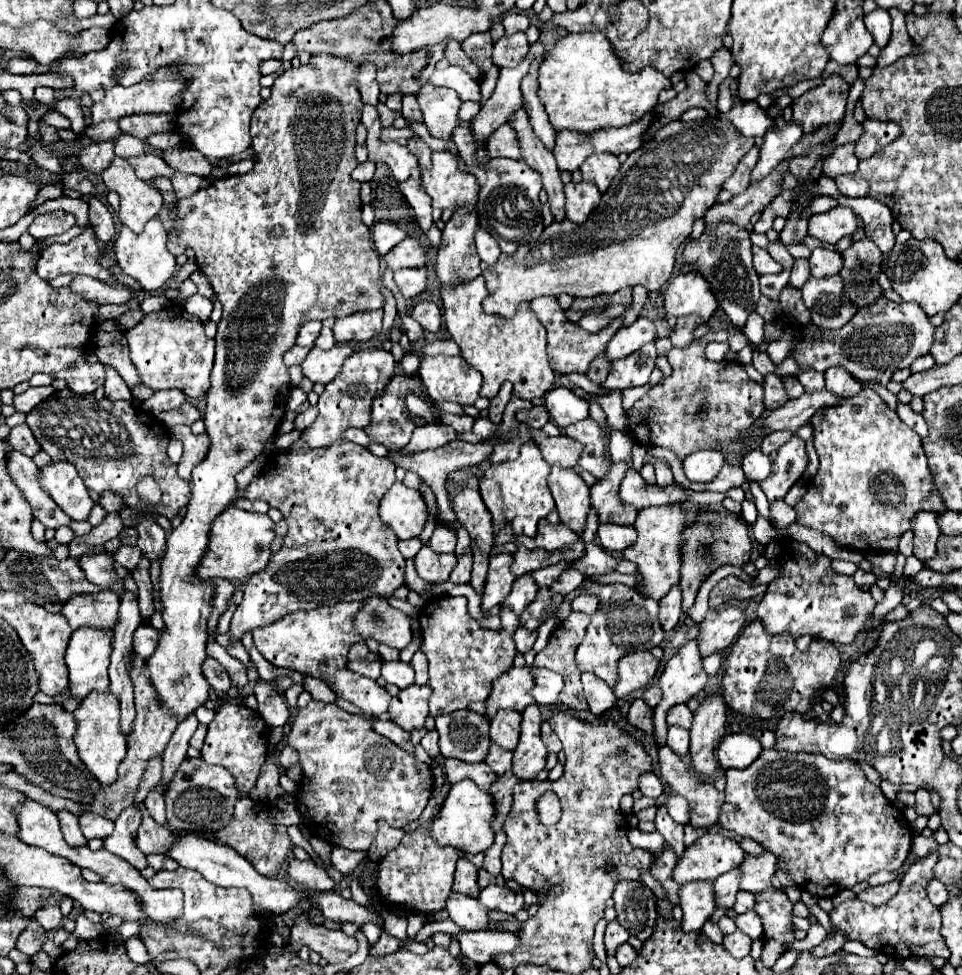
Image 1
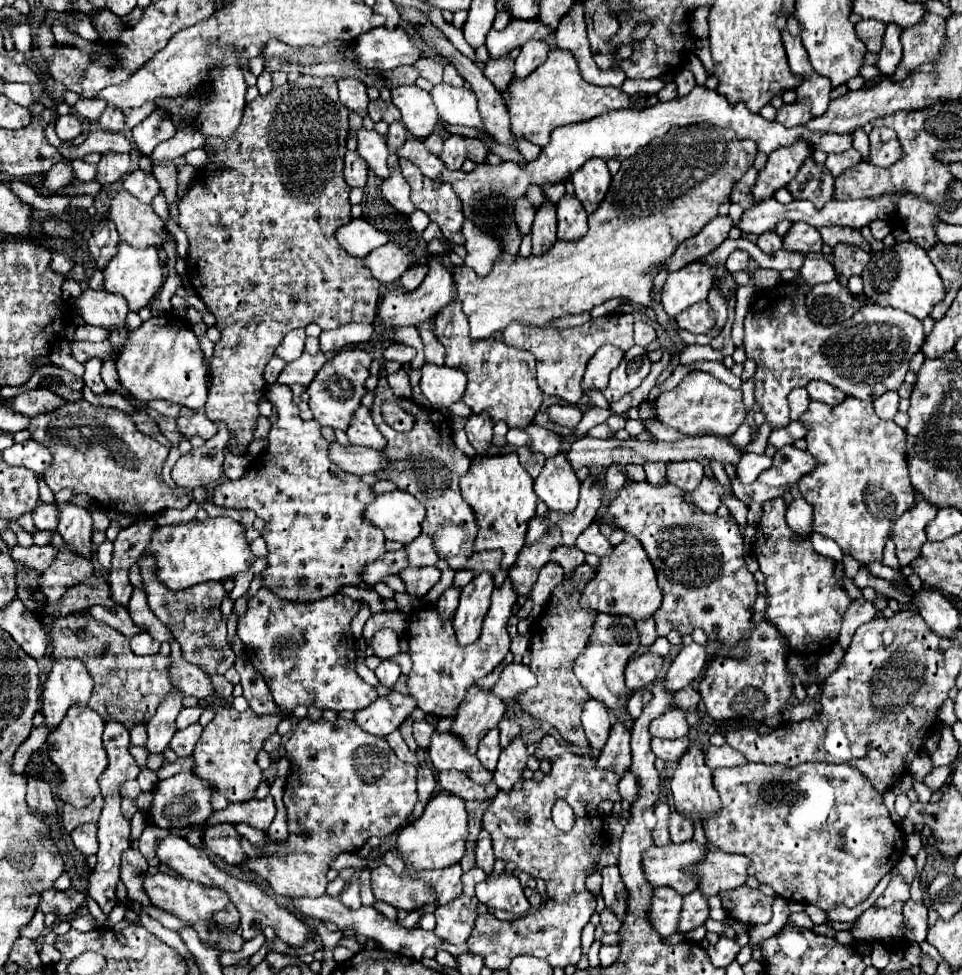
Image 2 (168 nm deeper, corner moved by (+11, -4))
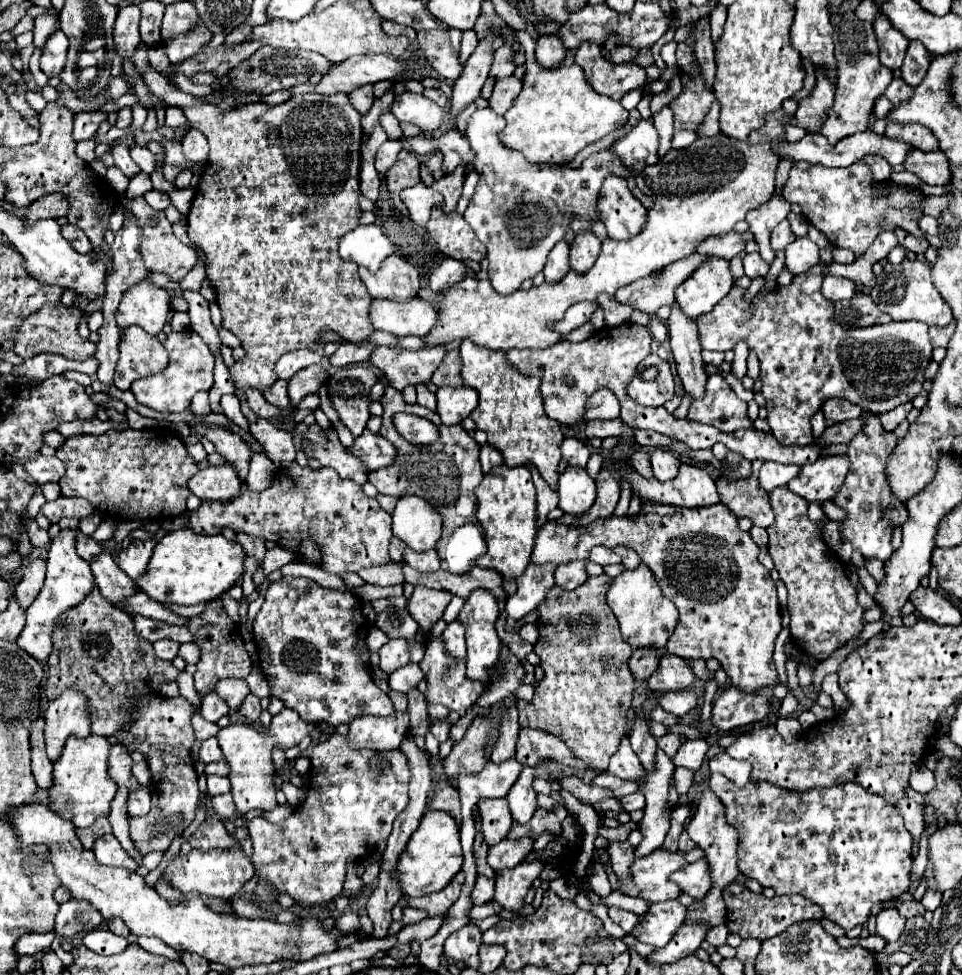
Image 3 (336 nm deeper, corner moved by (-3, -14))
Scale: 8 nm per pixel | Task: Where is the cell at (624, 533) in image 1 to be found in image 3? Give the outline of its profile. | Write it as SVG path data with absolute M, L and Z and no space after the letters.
M596 546L590 550L590 560L600 564L600 566L606 566L606 564L620 564L620 558L618 554L614 554L612 548L604 548L604 546Z

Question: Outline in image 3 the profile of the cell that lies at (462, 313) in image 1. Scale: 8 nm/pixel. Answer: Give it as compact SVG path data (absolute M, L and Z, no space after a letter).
M462 340L460 346L462 358L462 380L466 386L472 386L480 394L478 408L470 414L476 422L476 428L488 434L488 442L498 448L508 466L522 466L532 462L542 478L556 490L558 484L558 462L560 462L560 444L564 440L560 424L546 418L540 396L538 378L520 374L508 360L505 351L493 351L474 346L470 340Z

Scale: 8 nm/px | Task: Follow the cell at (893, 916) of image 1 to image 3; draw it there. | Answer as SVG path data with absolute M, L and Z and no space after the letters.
M890 908L890 910L882 910L878 916L878 926L876 926L876 932L886 940L886 942L896 942L904 930L904 924L906 924L906 918L902 918L898 914L896 908Z

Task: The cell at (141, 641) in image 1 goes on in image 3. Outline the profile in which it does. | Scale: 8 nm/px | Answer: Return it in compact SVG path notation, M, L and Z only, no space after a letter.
M158 640L158 642L154 642L154 650L156 650L156 656L160 660L172 660L178 654L178 646L180 644L176 644L172 640Z

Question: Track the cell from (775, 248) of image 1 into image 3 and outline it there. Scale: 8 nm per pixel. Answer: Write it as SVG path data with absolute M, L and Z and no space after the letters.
M782 220L782 222L774 228L774 232L772 232L772 248L774 248L774 252L784 250L784 248L786 248L790 242L794 242L794 240L796 240L796 236L792 234L788 220Z

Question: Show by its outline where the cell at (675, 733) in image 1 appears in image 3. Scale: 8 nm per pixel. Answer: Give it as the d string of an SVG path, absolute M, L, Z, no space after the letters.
M686 740L686 744L682 744L678 748L678 752L672 758L672 762L676 766L684 766L684 768L696 772L700 768L700 764L704 762L706 752L708 752L706 740Z

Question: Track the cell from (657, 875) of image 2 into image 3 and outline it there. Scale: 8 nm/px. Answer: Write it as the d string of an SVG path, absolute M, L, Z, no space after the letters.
M664 848L654 850L632 864L632 880L620 884L620 892L628 896L640 896L648 902L664 902L678 898L682 890L670 882L670 874L688 866L686 852L668 852Z

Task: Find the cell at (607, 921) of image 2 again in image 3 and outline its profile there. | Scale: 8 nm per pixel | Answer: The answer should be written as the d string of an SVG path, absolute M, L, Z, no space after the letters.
M608 908L608 914L610 914L610 918L626 932L626 934L630 934L632 930L634 930L634 926L636 926L636 922L638 922L638 916L634 914L634 912L626 912L626 910L622 910L622 908Z

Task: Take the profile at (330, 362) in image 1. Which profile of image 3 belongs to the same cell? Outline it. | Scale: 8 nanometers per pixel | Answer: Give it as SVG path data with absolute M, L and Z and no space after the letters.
M312 364L312 366L304 368L302 372L298 372L296 376L292 376L288 380L288 396L290 396L290 402L294 406L298 406L298 402L304 396L316 394L326 378L328 378L326 370L322 366L318 366L318 364Z

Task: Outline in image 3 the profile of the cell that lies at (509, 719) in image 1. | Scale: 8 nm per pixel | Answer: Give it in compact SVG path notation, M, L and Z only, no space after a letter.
M522 728L518 734L518 742L516 742L516 760L522 762L524 766L536 766L544 758L564 762L564 766L572 766L576 770L588 768L584 762L576 760L566 748L566 744L554 734L532 730L532 728Z

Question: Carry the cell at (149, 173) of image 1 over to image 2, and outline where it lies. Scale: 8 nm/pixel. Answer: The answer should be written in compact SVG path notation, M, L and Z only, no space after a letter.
M102 154L98 162L98 176L96 180L100 184L112 184L120 180L130 168L130 154Z

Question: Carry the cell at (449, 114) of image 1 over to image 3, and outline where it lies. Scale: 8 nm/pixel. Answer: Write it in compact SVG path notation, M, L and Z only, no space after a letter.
M404 92L396 96L392 104L392 114L400 122L412 122L420 126L424 136L432 136L432 132L438 130L442 124L444 110L436 102L428 100L424 94Z

